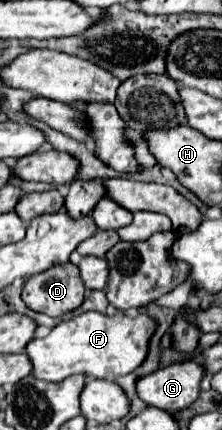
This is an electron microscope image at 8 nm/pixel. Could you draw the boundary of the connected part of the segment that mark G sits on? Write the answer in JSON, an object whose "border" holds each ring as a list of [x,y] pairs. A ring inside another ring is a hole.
{"border":[[[184,360],[140,378],[136,390],[148,406],[174,414],[198,398],[202,376],[204,372],[198,362]]]}

